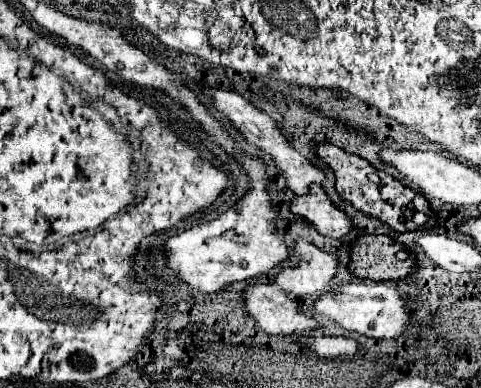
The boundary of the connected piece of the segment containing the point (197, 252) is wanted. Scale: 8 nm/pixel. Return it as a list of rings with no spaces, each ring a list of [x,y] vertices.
[[[244,151],[241,155],[251,174],[253,188],[249,194],[217,220],[203,222],[197,228],[179,232],[165,244],[171,270],[175,270],[185,284],[203,292],[217,292],[233,282],[267,276],[269,270],[289,260],[291,246],[285,242],[285,232],[279,232],[277,228],[277,212],[267,192],[271,179],[265,172],[264,162]]]

